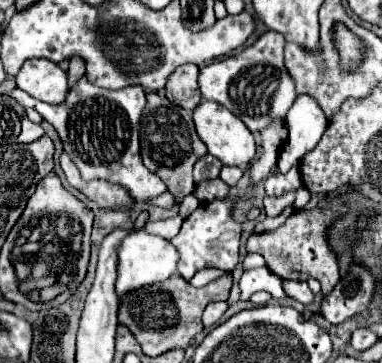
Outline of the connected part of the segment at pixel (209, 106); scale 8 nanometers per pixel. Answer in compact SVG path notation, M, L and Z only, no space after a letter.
M203 100L195 108L195 112L193 112L193 122L195 122L197 134L205 142L209 154L213 154L215 158L219 158L223 164L227 164L227 166L239 166L239 168L245 170L245 166L255 158L255 138L253 138L253 134L241 122L241 118L237 118L235 114L231 114L229 110L225 110L225 106L217 104L217 102Z

